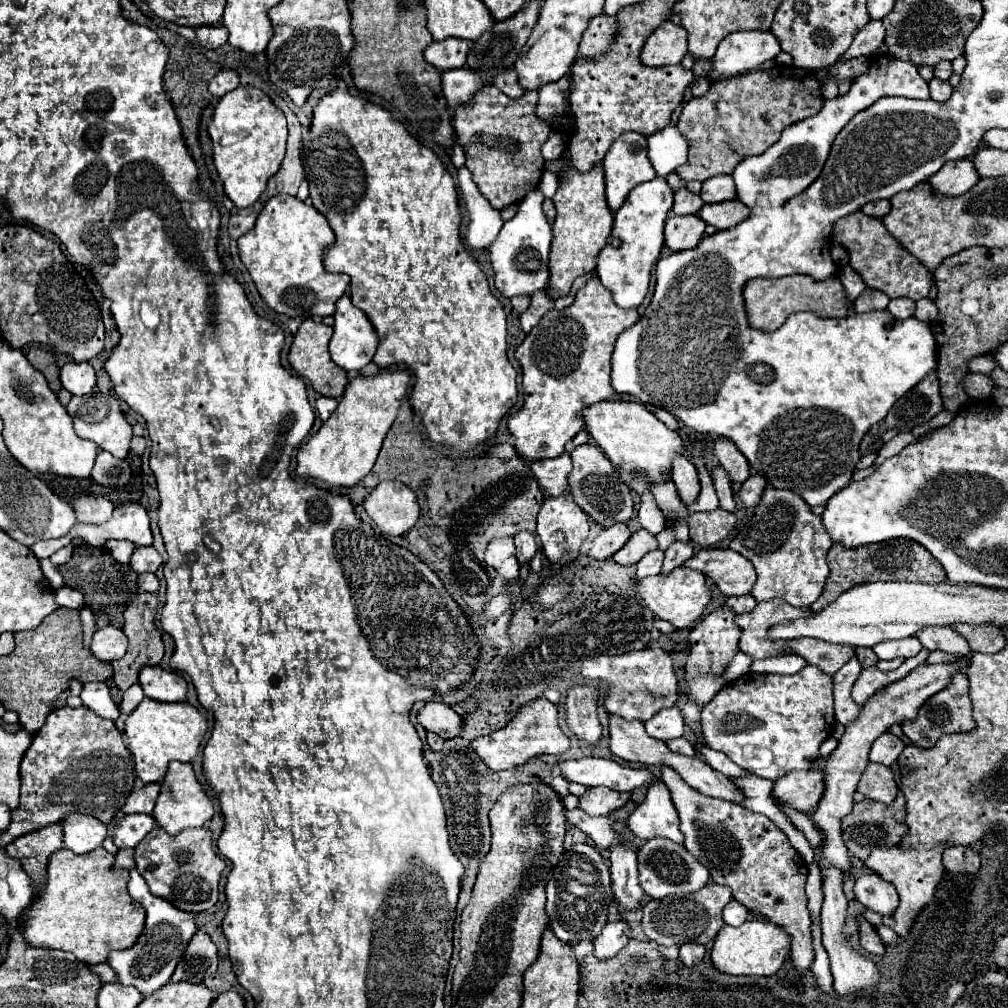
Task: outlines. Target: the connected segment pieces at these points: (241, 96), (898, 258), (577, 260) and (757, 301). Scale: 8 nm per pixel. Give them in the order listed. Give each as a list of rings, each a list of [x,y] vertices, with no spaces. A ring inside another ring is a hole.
[[[240,85],[220,99],[208,131],[214,143],[214,163],[224,183],[226,195],[234,201],[238,209],[250,207],[260,197],[260,193],[266,189],[268,179],[280,169],[284,161],[284,147],[286,147],[288,138],[284,113],[272,103],[272,99],[262,89]],[[242,129],[248,131],[244,139],[236,141],[230,147],[220,145],[220,137],[224,135],[224,131],[236,133]]]
[[[860,211],[842,217],[832,233],[832,239],[844,245],[850,253],[850,267],[862,275],[864,283],[872,289],[886,293],[890,299],[908,297],[908,299],[924,299],[932,287],[932,273],[914,257],[910,255],[884,227],[880,219],[868,217]]]
[[[594,165],[588,173],[578,173],[576,169],[564,169],[558,175],[558,191],[552,197],[556,205],[556,221],[552,223],[552,247],[550,247],[550,281],[548,295],[552,299],[564,297],[570,293],[570,287],[576,277],[592,273],[596,267],[596,257],[600,249],[608,243],[614,215],[604,199],[604,171],[600,165]]]
[[[788,275],[778,279],[750,279],[744,289],[746,313],[748,321],[754,329],[776,331],[784,325],[784,321],[798,311],[812,311],[820,317],[846,317],[852,309],[852,301],[848,299],[840,279],[836,275],[818,281],[810,275]]]

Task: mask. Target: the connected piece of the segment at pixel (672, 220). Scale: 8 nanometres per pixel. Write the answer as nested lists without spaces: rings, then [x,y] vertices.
[[[670,215],[666,219],[666,229],[664,229],[666,247],[670,247],[672,251],[692,249],[700,243],[704,229],[706,225],[696,215],[684,215],[684,217]]]

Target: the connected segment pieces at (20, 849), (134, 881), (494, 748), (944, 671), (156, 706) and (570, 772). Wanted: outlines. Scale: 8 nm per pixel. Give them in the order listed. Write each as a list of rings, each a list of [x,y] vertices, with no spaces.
[[[54,823],[48,827],[42,827],[38,831],[26,833],[18,839],[14,839],[6,847],[6,855],[14,857],[22,863],[22,869],[30,875],[34,893],[42,889],[46,883],[46,867],[48,859],[54,851],[62,849],[62,825]]]
[[[136,869],[130,871],[128,893],[146,909],[146,927],[132,949],[110,953],[108,965],[118,973],[118,981],[126,981],[126,985],[134,985],[136,989],[142,989],[144,995],[150,995],[170,981],[186,945],[190,943],[190,937],[196,933],[196,923],[192,913],[180,911],[170,905],[170,901],[152,895],[144,877]]]
[[[536,699],[528,705],[524,705],[514,715],[514,721],[510,721],[510,725],[506,725],[504,729],[496,731],[488,737],[478,737],[472,741],[472,749],[476,751],[476,755],[492,771],[502,771],[502,769],[522,765],[530,757],[536,757],[542,753],[560,755],[560,753],[568,751],[568,747],[570,747],[570,739],[558,727],[558,707],[546,699]]]
[[[918,665],[914,671],[910,671],[904,679],[888,685],[884,691],[878,691],[876,695],[872,695],[864,705],[862,705],[862,713],[860,717],[846,725],[846,733],[842,735],[838,747],[832,751],[832,755],[826,761],[824,767],[824,793],[822,799],[818,801],[818,807],[812,815],[814,825],[820,829],[822,833],[822,865],[824,867],[836,867],[840,869],[842,875],[850,873],[852,861],[848,855],[848,847],[844,845],[842,839],[842,829],[840,829],[840,821],[842,817],[846,817],[852,811],[854,805],[854,791],[858,787],[860,775],[864,773],[868,761],[868,751],[874,743],[876,737],[880,737],[884,731],[888,731],[890,725],[894,723],[902,723],[906,719],[914,719],[916,711],[920,709],[920,705],[934,695],[936,691],[940,691],[942,687],[946,687],[950,683],[948,677],[954,675],[954,671],[960,671],[962,665]]]
[[[144,697],[144,701],[126,719],[126,729],[124,729],[128,749],[134,755],[136,773],[142,779],[142,783],[160,783],[172,759],[192,761],[206,735],[206,729],[208,729],[206,717],[190,703],[186,701],[162,703]]]
[[[598,757],[560,761],[556,769],[560,769],[560,775],[570,783],[580,783],[586,787],[604,785],[614,791],[634,791],[652,779],[648,769],[632,769],[612,759]]]

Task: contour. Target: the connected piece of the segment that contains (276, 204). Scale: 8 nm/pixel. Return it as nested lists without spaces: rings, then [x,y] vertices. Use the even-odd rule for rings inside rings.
[[[276,195],[258,215],[256,227],[238,239],[238,247],[242,263],[270,309],[288,317],[326,317],[334,315],[336,301],[350,283],[348,275],[328,273],[322,265],[324,249],[332,241],[334,233],[322,213],[298,197]]]

